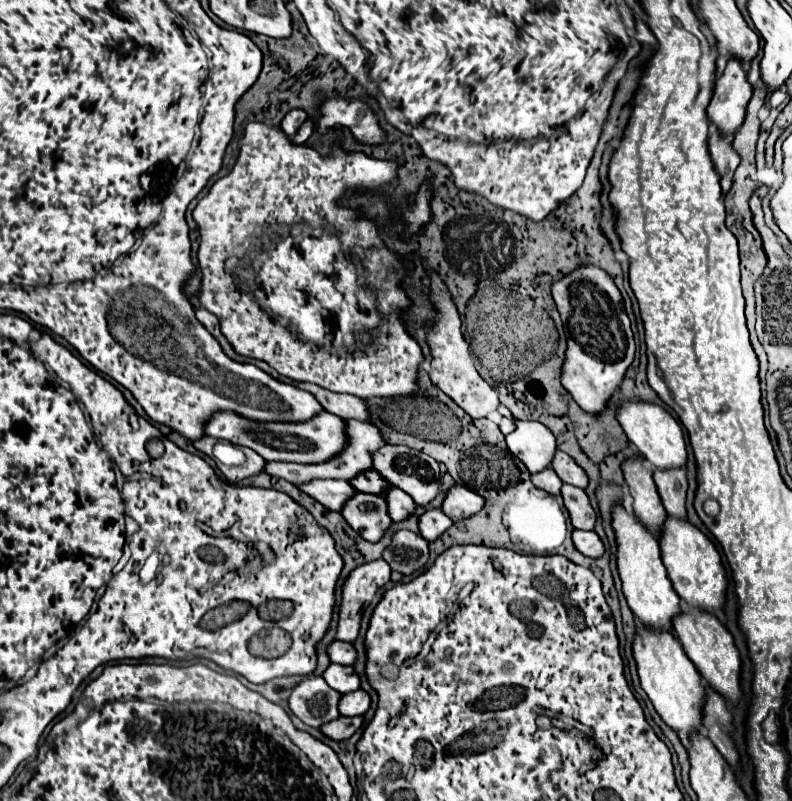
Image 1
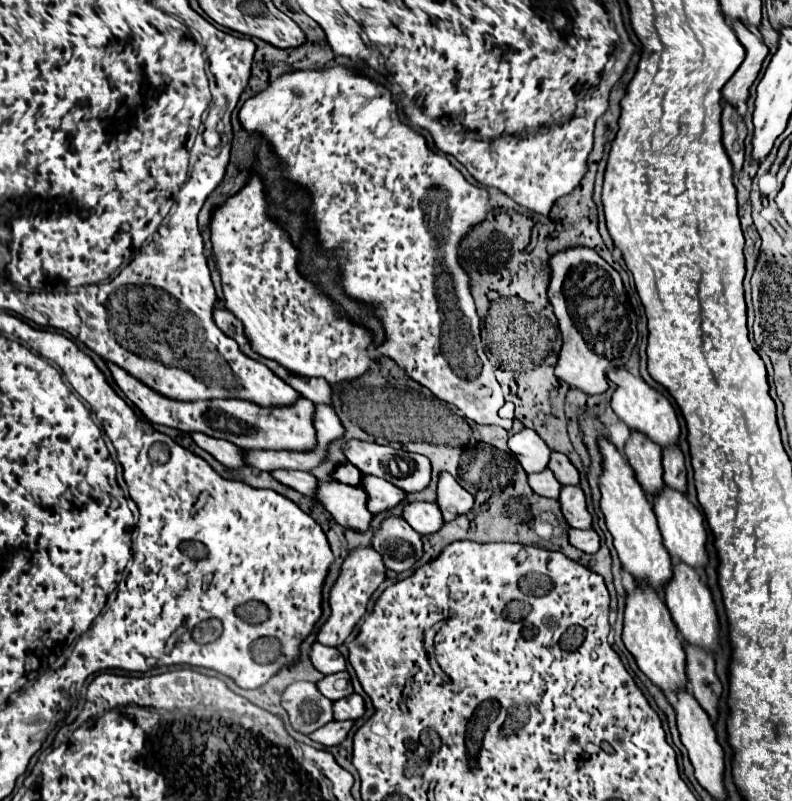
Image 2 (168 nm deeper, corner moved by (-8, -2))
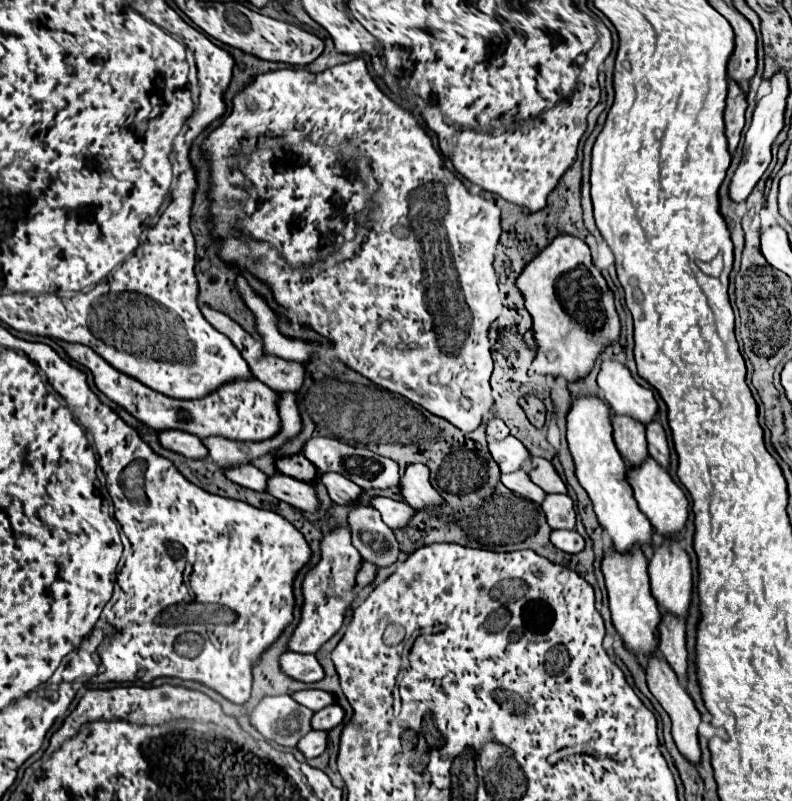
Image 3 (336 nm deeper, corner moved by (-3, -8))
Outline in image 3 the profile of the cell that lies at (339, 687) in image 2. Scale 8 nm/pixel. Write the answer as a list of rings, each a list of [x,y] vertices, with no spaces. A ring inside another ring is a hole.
[[[299,690],[299,692],[293,692],[291,698],[293,698],[297,704],[301,704],[301,706],[313,710],[313,712],[335,702],[333,696],[327,694],[327,692],[323,692],[323,690]]]

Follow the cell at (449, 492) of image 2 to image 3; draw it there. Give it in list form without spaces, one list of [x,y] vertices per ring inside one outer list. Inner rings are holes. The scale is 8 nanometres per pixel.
[[[407,464],[399,480],[399,490],[403,500],[415,508],[423,510],[427,504],[439,504],[439,492],[429,482],[429,470],[423,464]]]

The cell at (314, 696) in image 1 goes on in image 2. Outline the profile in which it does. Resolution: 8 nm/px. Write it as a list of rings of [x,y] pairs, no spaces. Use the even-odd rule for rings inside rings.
[[[294,682],[282,694],[282,706],[290,716],[290,724],[302,734],[312,734],[326,722],[332,722],[332,704],[314,682]]]

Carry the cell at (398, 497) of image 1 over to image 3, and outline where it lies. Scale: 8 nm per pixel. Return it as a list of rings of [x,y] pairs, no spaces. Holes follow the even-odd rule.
[[[325,472],[319,476],[319,480],[327,488],[327,494],[335,504],[349,506],[361,494],[361,488],[357,484],[351,484],[351,480],[347,480],[345,476],[339,476],[335,472]]]

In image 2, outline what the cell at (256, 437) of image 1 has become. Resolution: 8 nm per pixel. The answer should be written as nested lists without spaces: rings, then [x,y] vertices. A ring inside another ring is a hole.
[[[108,364],[116,384],[120,390],[132,400],[132,404],[152,422],[170,428],[178,428],[182,432],[202,432],[212,438],[224,438],[244,450],[288,450],[288,452],[310,452],[316,448],[316,430],[314,430],[314,414],[316,404],[312,400],[300,398],[296,406],[288,406],[288,410],[264,410],[262,406],[252,406],[252,402],[236,402],[236,400],[212,400],[212,402],[176,402],[164,398],[138,382],[134,376],[126,374],[122,368]]]

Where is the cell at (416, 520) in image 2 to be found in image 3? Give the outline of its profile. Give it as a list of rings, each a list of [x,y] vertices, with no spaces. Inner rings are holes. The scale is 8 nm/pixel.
[[[375,496],[369,500],[369,506],[375,508],[383,522],[389,526],[389,528],[403,528],[403,524],[407,520],[411,520],[411,508],[409,504],[403,504],[403,502],[395,502],[391,498],[383,498],[383,496]]]

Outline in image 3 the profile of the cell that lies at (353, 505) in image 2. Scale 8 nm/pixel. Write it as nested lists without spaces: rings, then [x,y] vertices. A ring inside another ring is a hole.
[[[275,474],[267,478],[267,494],[275,496],[281,502],[291,504],[297,510],[305,510],[305,512],[315,512],[317,510],[317,496],[311,484],[295,480],[291,476],[283,476],[283,474]]]

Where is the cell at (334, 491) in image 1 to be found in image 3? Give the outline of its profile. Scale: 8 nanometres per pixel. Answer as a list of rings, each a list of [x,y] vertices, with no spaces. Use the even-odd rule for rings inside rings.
[[[239,464],[239,466],[223,468],[223,474],[231,482],[245,486],[245,488],[251,488],[251,490],[257,490],[257,492],[263,492],[263,480],[267,480],[267,476],[251,464]]]

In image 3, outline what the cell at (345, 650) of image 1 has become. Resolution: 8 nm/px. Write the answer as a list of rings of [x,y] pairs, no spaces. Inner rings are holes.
[[[285,652],[279,658],[279,666],[287,678],[299,680],[299,682],[319,682],[325,676],[321,664],[313,654],[303,656],[295,652]]]

